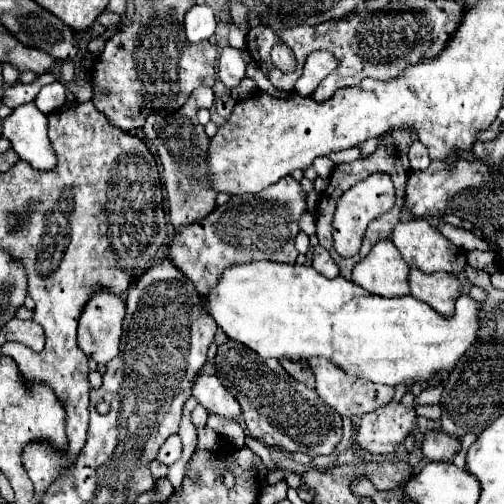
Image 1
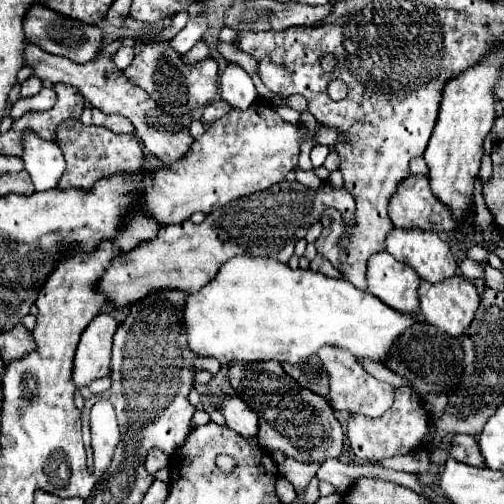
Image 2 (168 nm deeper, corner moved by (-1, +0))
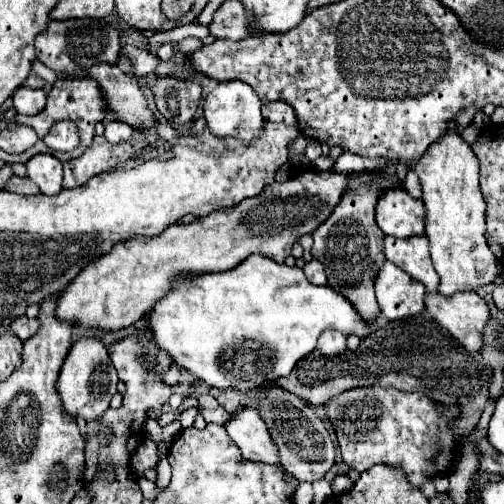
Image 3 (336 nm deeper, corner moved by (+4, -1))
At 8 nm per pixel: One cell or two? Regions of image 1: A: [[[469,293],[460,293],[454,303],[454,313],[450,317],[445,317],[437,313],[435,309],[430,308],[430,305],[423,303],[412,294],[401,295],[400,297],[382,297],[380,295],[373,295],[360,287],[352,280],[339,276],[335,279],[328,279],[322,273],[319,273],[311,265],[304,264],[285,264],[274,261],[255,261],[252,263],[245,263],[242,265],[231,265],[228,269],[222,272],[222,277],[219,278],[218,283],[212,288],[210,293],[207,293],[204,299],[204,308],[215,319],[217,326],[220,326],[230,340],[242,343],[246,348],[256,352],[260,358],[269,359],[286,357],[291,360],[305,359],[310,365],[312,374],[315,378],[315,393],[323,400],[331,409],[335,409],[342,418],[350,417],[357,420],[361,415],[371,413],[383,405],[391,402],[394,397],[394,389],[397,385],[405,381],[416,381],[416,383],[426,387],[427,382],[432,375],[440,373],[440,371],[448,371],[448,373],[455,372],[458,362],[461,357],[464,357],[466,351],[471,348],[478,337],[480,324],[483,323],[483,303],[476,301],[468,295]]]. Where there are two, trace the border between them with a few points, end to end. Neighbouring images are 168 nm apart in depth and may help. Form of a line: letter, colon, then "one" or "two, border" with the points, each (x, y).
A: two, border (307, 360), (311, 356), (323, 356), (346, 373), (374, 382), (390, 384), (394, 387)

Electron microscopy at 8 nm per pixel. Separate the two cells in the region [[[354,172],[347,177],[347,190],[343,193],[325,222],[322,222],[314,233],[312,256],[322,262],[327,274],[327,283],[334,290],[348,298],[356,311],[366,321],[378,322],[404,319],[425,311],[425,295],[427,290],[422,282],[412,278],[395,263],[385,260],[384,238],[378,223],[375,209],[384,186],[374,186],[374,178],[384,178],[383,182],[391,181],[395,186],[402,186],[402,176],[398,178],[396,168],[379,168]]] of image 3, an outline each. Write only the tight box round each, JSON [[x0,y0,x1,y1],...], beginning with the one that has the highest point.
[[312,168,402,322],[374,260,425,320]]

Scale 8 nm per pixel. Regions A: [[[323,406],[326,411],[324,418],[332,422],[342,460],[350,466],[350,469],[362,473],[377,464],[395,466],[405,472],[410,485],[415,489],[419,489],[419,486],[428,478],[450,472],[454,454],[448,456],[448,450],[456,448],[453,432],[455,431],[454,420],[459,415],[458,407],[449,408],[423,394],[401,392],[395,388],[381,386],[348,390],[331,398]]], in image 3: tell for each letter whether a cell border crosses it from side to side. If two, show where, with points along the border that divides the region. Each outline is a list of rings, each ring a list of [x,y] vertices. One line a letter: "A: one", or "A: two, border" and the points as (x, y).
A: one

